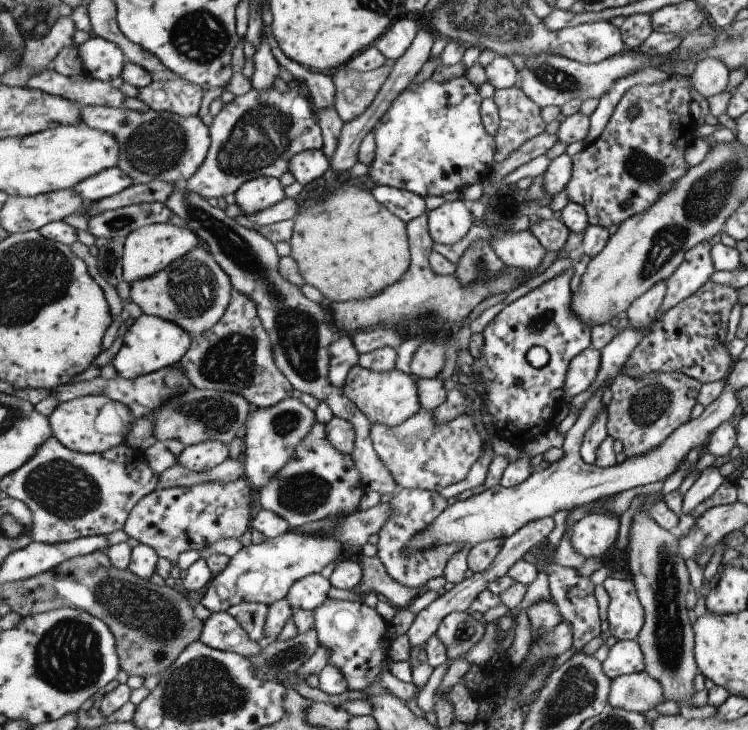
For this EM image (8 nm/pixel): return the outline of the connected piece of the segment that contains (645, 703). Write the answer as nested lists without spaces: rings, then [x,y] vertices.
[[[645,671],[614,679],[610,704],[628,711],[643,713],[665,702],[660,684]]]

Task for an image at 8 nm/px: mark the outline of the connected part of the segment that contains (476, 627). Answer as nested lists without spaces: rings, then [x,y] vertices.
[[[465,611],[452,612],[439,625],[437,635],[448,648],[448,658],[455,659],[468,653],[479,641],[488,624]]]

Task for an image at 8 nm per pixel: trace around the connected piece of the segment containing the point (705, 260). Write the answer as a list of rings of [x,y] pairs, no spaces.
[[[701,241],[685,254],[682,264],[665,280],[666,291],[656,318],[676,302],[693,294],[710,279],[715,271],[710,257],[711,247],[712,242]]]

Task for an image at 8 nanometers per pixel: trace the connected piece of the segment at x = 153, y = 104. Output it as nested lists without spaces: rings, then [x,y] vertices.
[[[179,78],[174,81],[154,81],[138,91],[137,98],[153,110],[192,117],[199,114],[206,90],[194,82]]]

